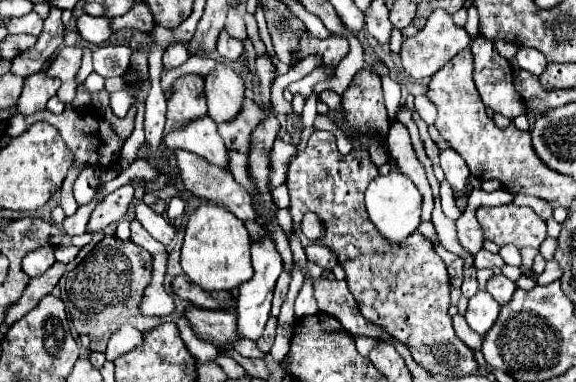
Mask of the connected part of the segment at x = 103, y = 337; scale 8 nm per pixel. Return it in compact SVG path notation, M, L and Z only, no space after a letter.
M105 237L91 249L91 253L59 281L61 299L79 335L91 337L93 351L105 351L107 341L115 329L129 323L141 333L151 331L161 323L159 317L143 317L139 303L143 289L151 279L151 255L133 241L119 241L117 237Z

